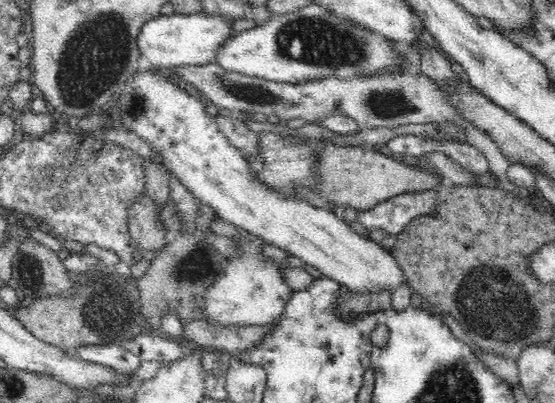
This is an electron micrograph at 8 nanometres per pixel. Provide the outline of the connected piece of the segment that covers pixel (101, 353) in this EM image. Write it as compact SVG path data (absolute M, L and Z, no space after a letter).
M120 345L81 346L76 352L81 359L101 364L121 375L135 373L141 366L141 358L131 355Z

